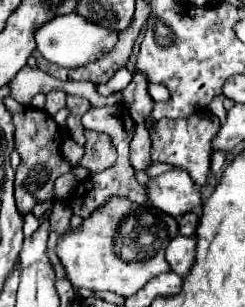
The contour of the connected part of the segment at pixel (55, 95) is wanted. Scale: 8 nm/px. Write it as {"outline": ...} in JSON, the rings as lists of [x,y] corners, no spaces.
{"outline":[[[51,90],[47,92],[47,100],[45,100],[45,112],[55,116],[63,106],[65,106],[65,98],[67,94],[61,92],[61,90]]]}

